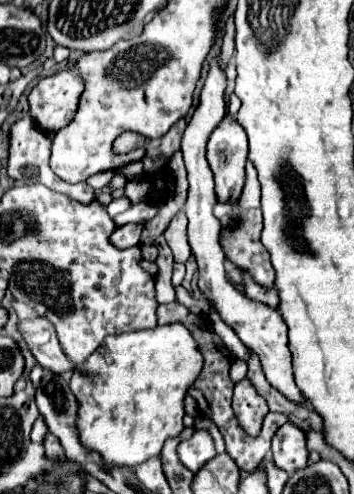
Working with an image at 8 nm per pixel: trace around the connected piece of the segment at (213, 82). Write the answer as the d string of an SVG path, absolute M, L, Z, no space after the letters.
M216 56L210 62L210 70L206 74L206 80L204 80L204 86L200 92L200 104L194 110L194 116L190 118L190 122L182 134L182 152L184 152L188 182L190 182L188 200L186 200L184 210L188 214L188 242L190 242L192 254L196 256L196 262L198 262L198 284L200 284L200 290L206 294L206 298L212 300L214 306L218 308L218 314L222 316L222 320L230 328L234 328L238 338L250 350L254 350L260 356L266 380L278 392L282 392L290 402L294 402L298 406L300 404L308 406L306 398L302 396L302 392L298 390L298 386L294 382L292 354L288 348L288 328L286 328L282 316L264 304L258 304L258 302L252 302L250 298L246 298L232 282L228 282L226 272L224 272L224 250L220 246L222 224L212 212L214 204L218 202L218 196L214 192L214 178L212 178L212 170L206 160L206 142L208 142L212 130L218 126L218 122L226 116L224 90L226 90L226 74L218 66L218 56Z

